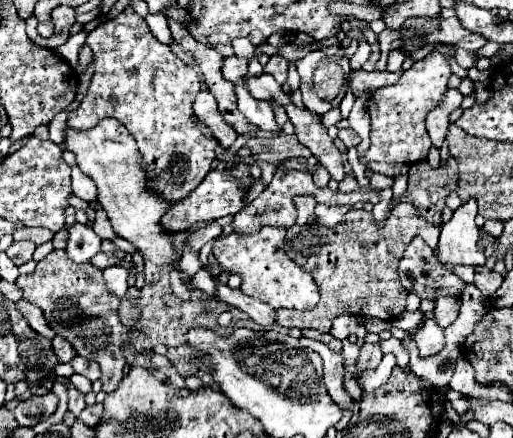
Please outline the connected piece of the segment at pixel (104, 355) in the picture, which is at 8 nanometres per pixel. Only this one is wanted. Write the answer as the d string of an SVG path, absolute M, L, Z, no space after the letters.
M54 249L36 265L30 275L20 275L16 285L24 291L26 301L44 311L46 321L56 335L64 335L78 355L100 363L100 381L104 383L102 389L106 393L116 391L124 369L122 345L128 341L128 337L136 337L138 331L126 331L126 327L120 323L120 299L108 291L102 269L94 267L92 263L74 263L66 251Z

